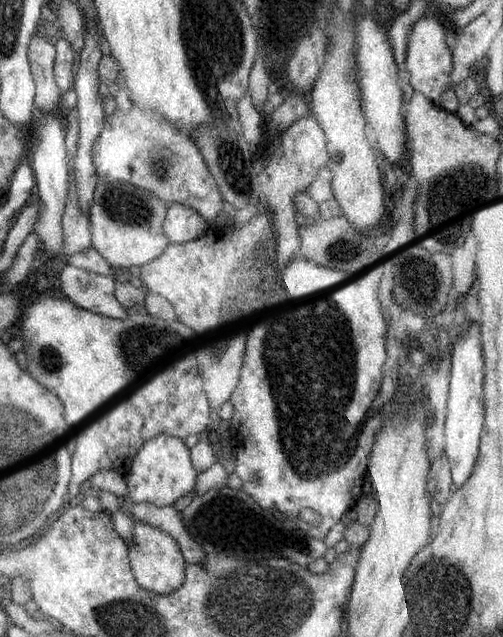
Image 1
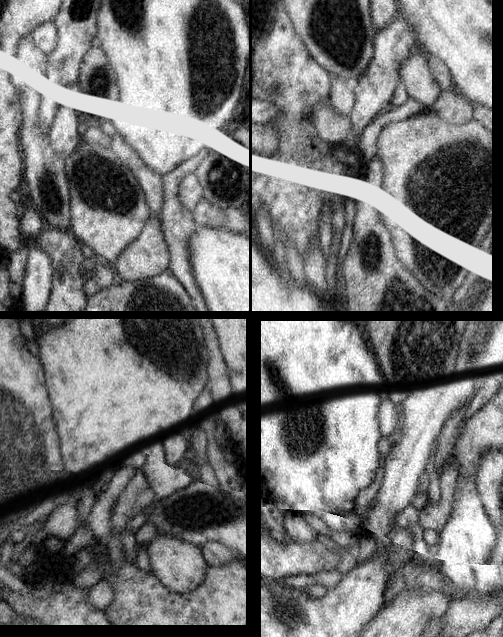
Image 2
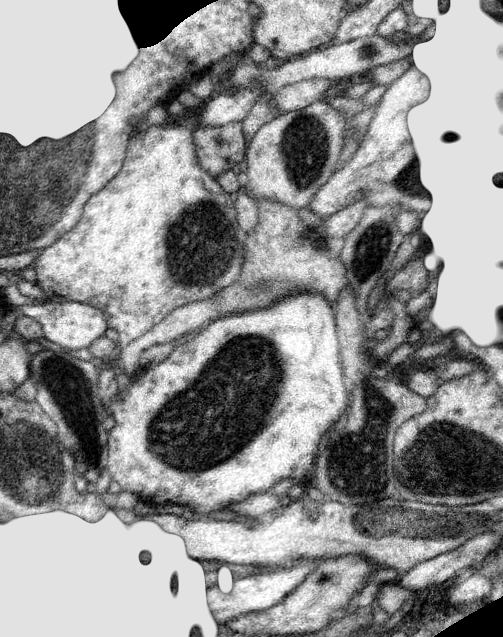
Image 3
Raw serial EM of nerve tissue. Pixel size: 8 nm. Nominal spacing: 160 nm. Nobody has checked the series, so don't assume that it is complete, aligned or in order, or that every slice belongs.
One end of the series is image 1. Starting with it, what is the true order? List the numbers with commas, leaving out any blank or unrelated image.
1, 3, 2

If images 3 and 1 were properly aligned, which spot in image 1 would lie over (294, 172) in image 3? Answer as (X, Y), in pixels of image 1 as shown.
(147, 228)

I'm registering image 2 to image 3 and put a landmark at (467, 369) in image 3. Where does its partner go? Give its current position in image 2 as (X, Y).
(371, 127)

